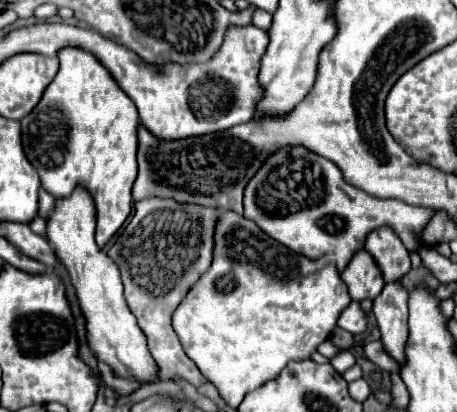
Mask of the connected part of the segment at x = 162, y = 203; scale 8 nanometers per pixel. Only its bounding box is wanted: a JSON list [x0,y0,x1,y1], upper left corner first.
[108,200,218,382]

